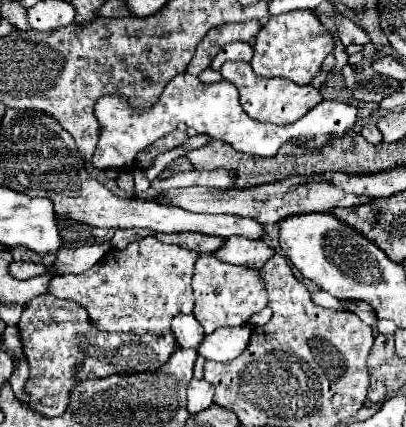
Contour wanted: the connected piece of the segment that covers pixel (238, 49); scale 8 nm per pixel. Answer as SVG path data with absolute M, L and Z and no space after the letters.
M235 41L235 43L225 45L225 47L217 53L217 57L215 57L211 63L211 68L220 71L225 61L249 61L251 55L253 55L251 45L241 43L241 41Z

